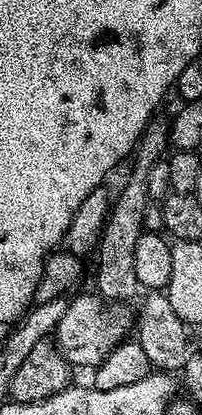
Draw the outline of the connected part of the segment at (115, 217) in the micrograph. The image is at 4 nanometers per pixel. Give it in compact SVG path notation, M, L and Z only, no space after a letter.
M152 122L146 127L142 139L136 148L134 169L122 190L113 197L110 215L102 227L102 238L98 242L96 257L98 256L98 288L97 295L106 302L130 302L134 295L140 292L140 285L136 278L136 241L144 231L142 224L146 220L146 204L151 203L148 194L148 176L152 166L156 166L167 155L166 148L170 144L169 123Z

